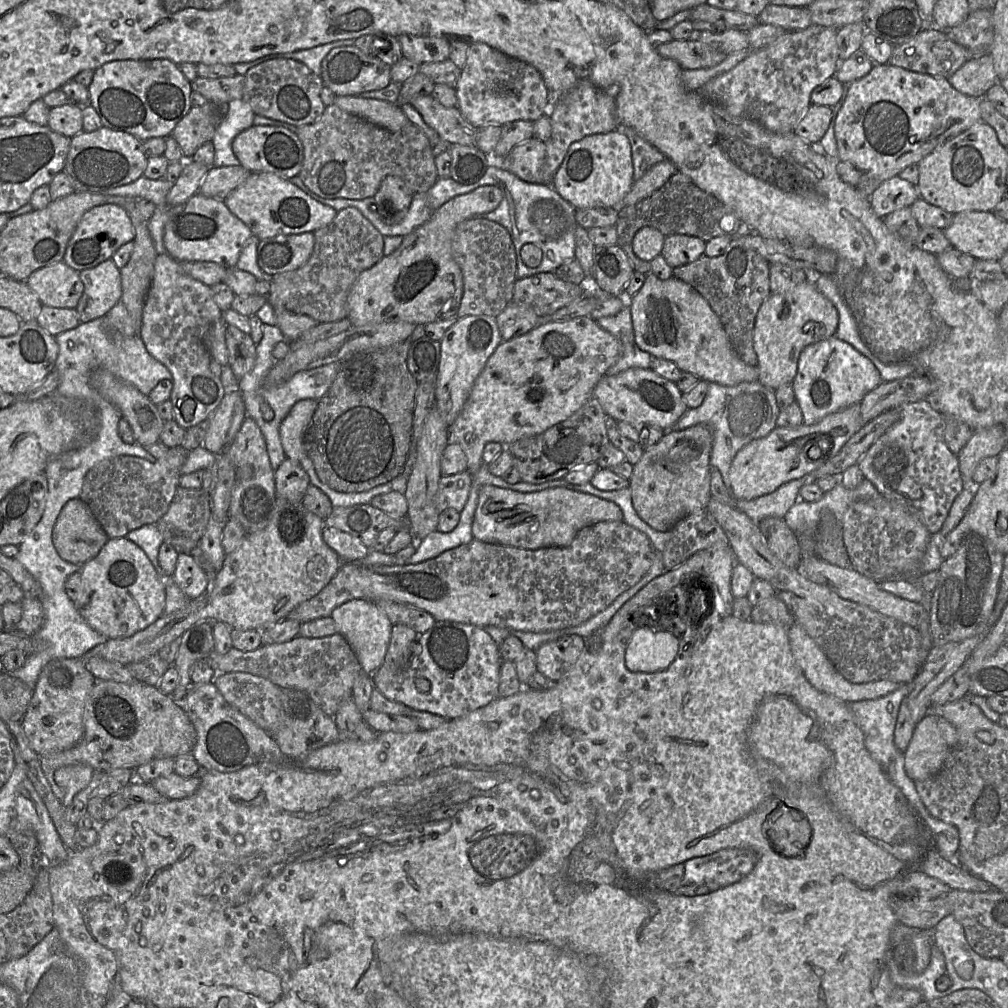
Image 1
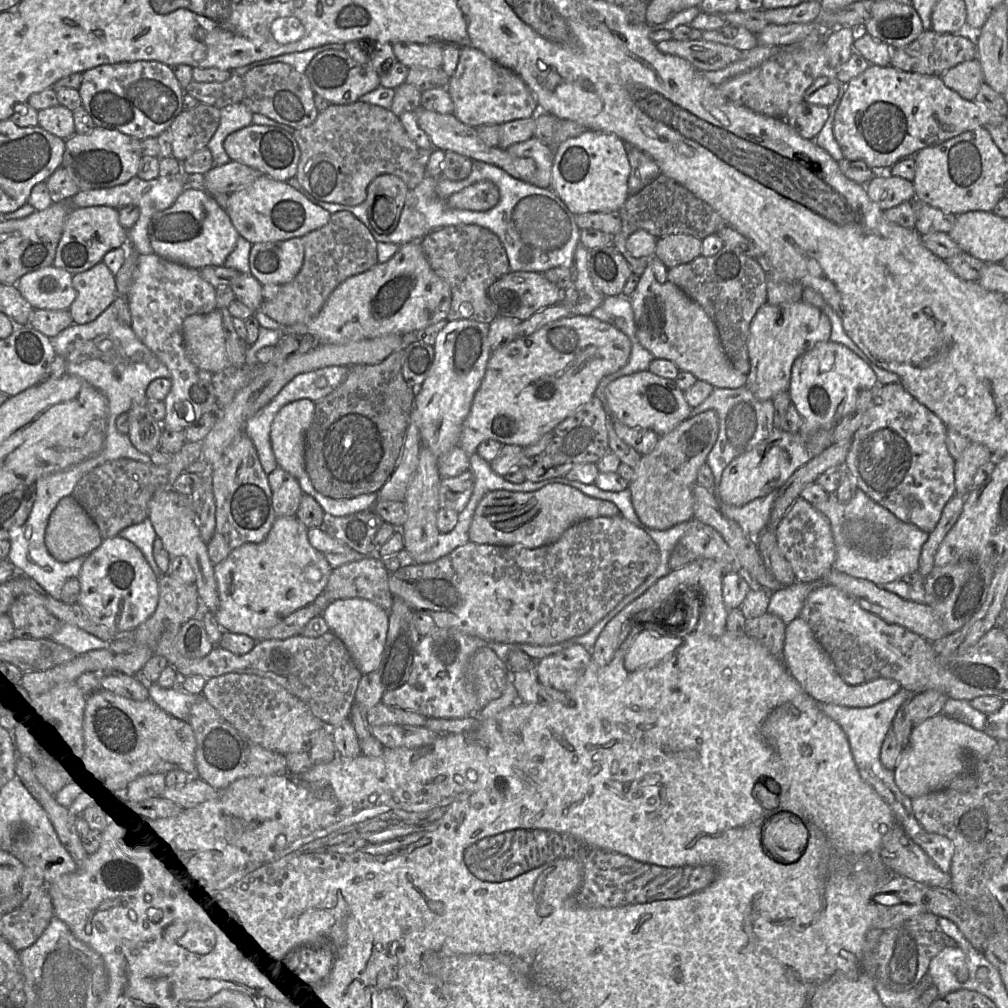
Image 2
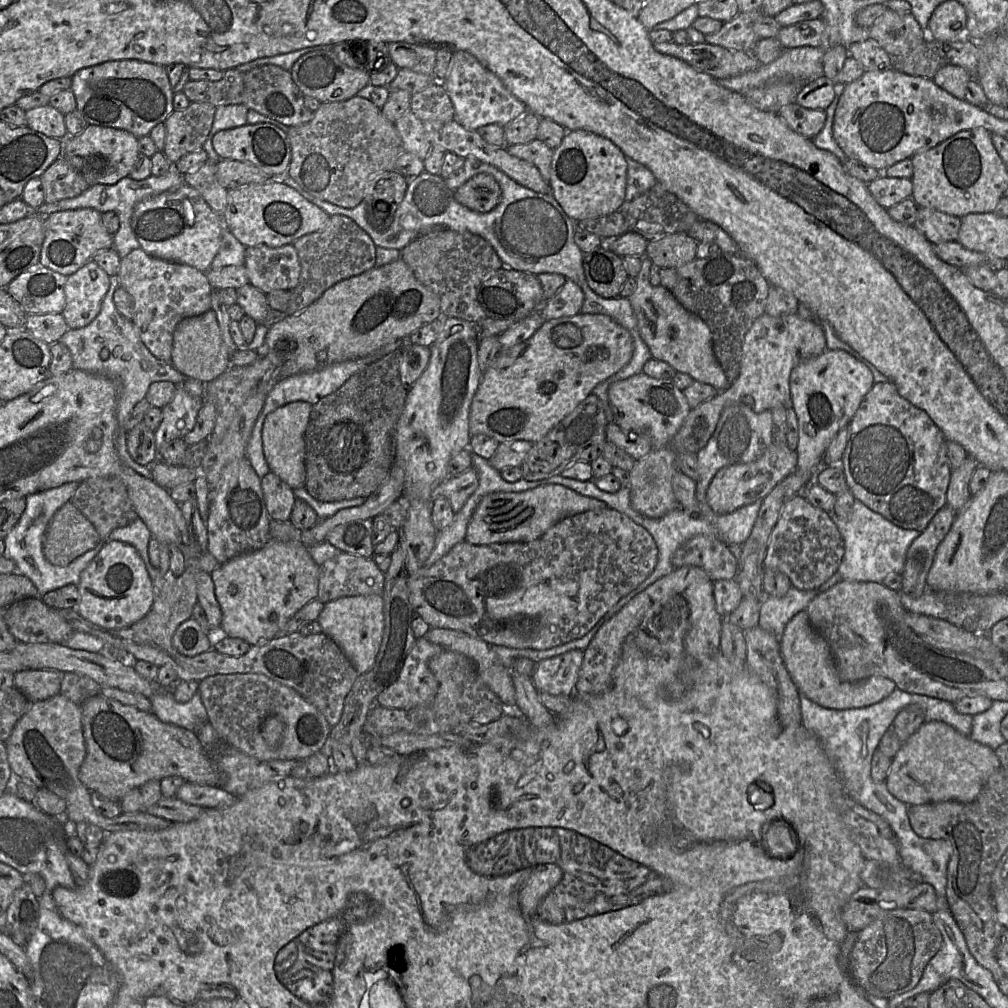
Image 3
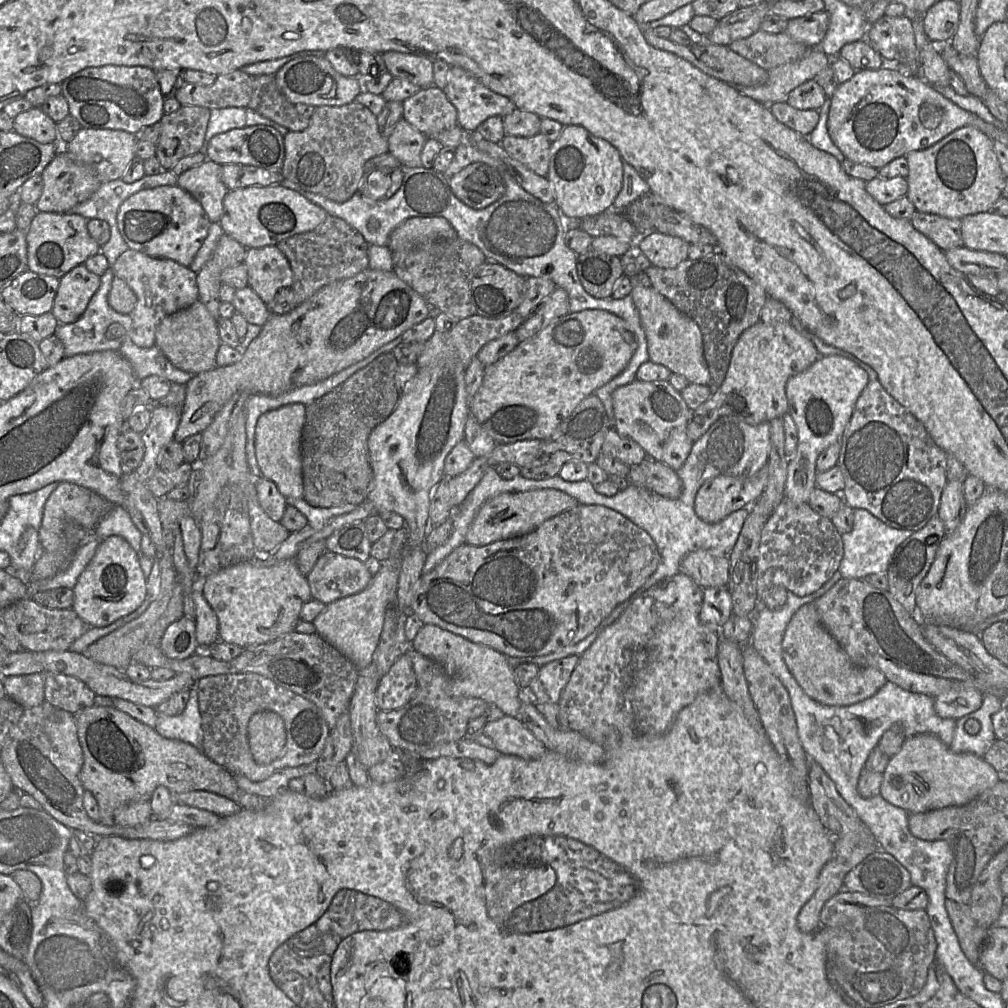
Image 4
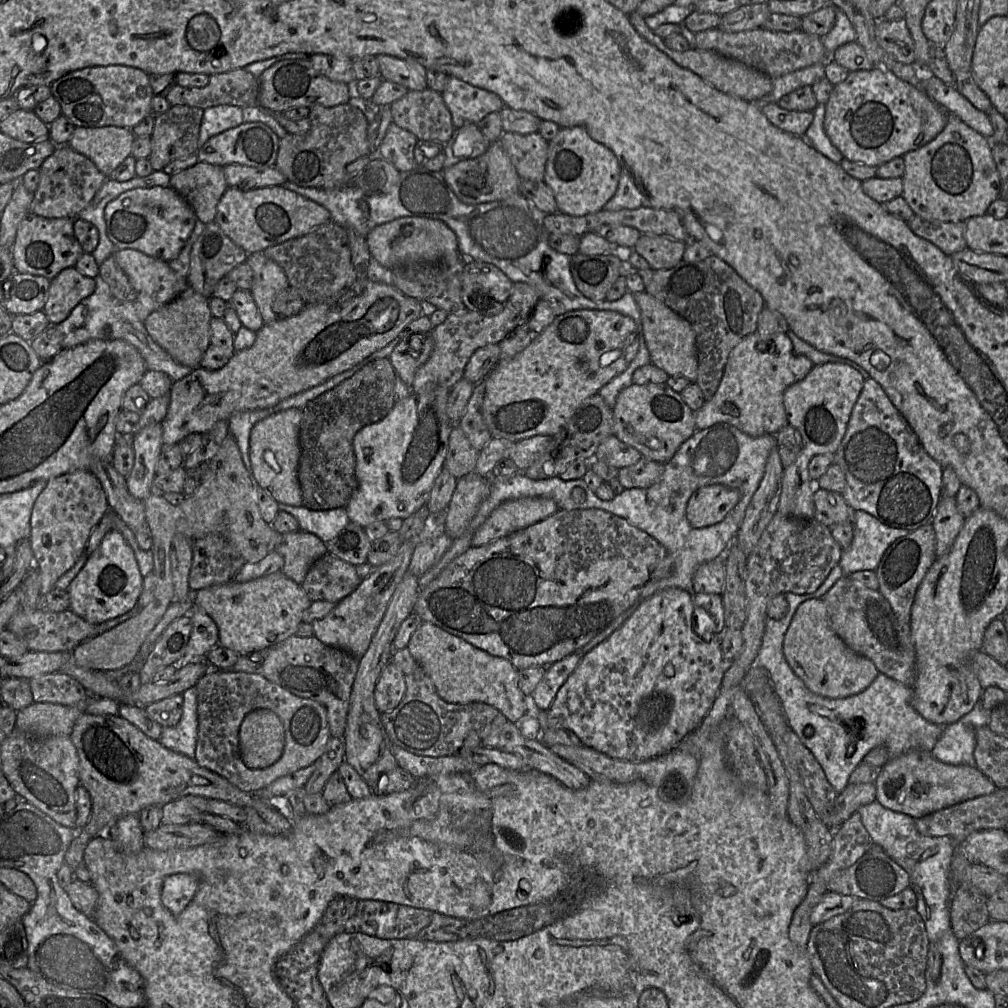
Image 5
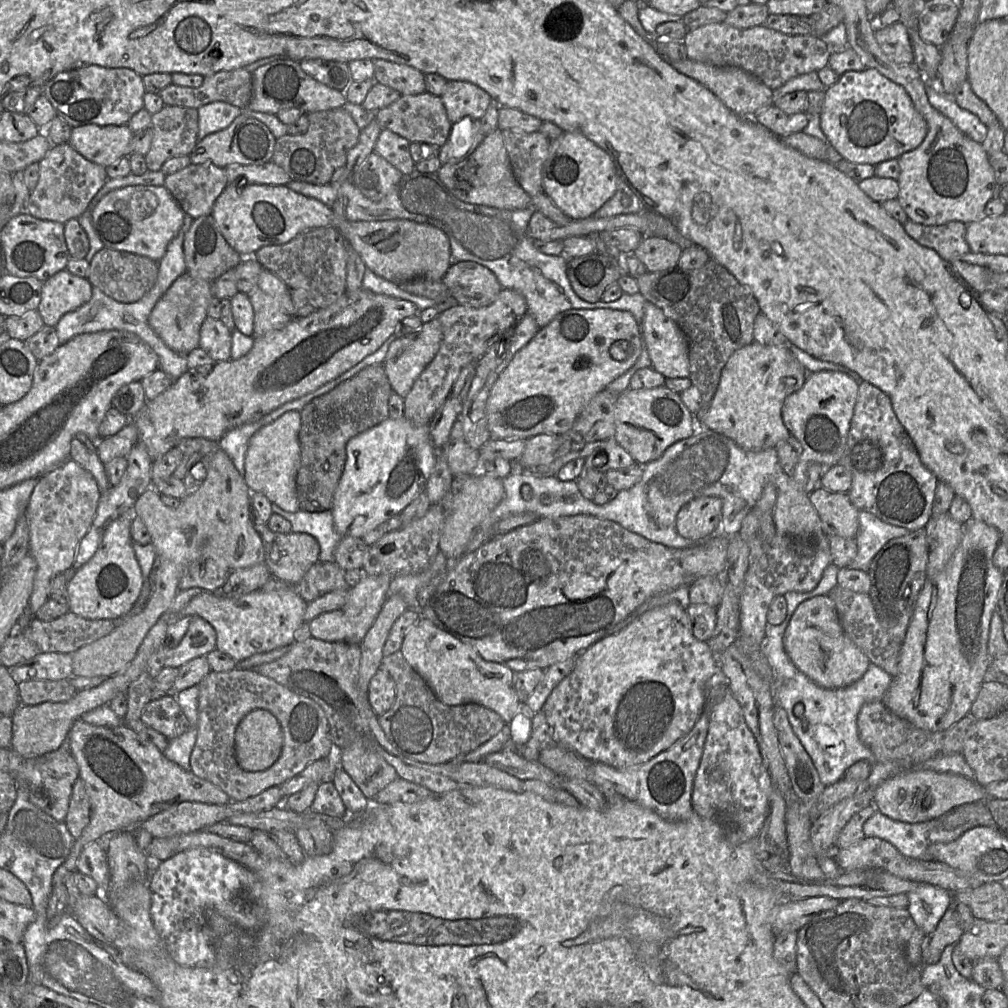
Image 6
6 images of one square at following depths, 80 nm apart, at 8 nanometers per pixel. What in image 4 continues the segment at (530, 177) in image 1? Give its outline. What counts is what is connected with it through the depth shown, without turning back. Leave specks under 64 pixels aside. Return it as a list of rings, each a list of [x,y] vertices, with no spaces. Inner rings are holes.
[[[541,133],[532,137],[505,135],[500,145],[517,161],[537,175],[547,177],[551,142]]]

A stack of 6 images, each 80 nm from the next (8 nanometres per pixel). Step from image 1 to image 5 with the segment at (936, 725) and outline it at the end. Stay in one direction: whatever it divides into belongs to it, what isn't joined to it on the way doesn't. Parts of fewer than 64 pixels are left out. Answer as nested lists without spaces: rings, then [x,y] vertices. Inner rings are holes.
[[[912,750],[890,759],[874,780],[876,801],[895,812],[917,819],[938,810],[996,790],[994,783],[975,766],[951,765],[937,760],[929,751]]]

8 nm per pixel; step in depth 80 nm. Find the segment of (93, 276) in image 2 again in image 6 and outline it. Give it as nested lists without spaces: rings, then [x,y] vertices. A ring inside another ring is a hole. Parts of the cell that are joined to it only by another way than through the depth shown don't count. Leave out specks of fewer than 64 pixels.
[[[63,269],[43,282],[37,308],[43,322],[55,327],[63,315],[87,303],[92,296],[92,284],[87,278]]]

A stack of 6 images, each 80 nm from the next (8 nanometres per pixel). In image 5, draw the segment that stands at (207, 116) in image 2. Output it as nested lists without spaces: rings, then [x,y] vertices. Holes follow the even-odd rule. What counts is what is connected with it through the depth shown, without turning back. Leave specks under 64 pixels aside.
[[[175,105],[155,116],[148,160],[154,171],[176,159],[196,154],[204,109]]]

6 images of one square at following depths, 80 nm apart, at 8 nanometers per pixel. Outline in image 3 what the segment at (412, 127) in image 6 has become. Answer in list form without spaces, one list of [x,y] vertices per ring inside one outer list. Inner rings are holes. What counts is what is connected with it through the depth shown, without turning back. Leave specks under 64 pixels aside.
[[[434,81],[425,90],[412,95],[410,111],[421,121],[448,122],[454,119],[454,105],[443,83]]]

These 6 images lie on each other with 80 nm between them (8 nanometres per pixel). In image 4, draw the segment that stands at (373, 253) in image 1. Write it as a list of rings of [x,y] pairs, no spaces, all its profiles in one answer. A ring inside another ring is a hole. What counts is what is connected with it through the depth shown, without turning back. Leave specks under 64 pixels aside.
[[[328,214],[327,219],[317,228],[289,237],[276,246],[289,261],[293,272],[291,288],[299,305],[324,286],[351,278],[368,269],[369,245],[362,234],[345,220]]]

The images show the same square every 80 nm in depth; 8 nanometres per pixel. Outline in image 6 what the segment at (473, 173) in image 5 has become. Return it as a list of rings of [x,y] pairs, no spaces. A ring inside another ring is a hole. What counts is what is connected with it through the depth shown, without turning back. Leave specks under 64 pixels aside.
[[[499,128],[485,135],[467,159],[442,165],[437,175],[450,192],[462,202],[506,210],[532,207],[531,197],[520,186],[513,174],[502,131]]]

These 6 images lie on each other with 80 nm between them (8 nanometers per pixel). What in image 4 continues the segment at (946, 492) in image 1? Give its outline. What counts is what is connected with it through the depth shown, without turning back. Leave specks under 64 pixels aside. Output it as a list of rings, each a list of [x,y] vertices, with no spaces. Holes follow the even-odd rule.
[[[869,380],[862,391],[840,443],[837,464],[845,481],[841,495],[852,509],[865,509],[892,528],[913,532],[922,529],[937,514],[941,495],[948,482],[947,454],[935,444],[924,425],[890,396],[879,381]]]

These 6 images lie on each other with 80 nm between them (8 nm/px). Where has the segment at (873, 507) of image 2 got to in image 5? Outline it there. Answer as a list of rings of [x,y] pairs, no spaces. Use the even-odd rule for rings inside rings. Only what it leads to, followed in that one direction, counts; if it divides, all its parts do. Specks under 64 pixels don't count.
[[[862,510],[853,511],[853,524],[852,543],[843,549],[839,561],[843,576],[857,571],[875,571],[889,545],[911,532],[889,527]]]

